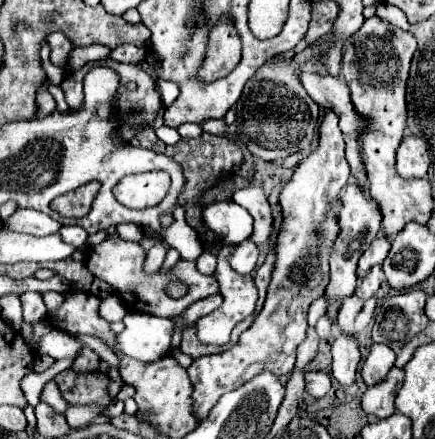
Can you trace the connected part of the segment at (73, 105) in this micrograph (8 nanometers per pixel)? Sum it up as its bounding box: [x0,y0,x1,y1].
[61,64,97,110]

